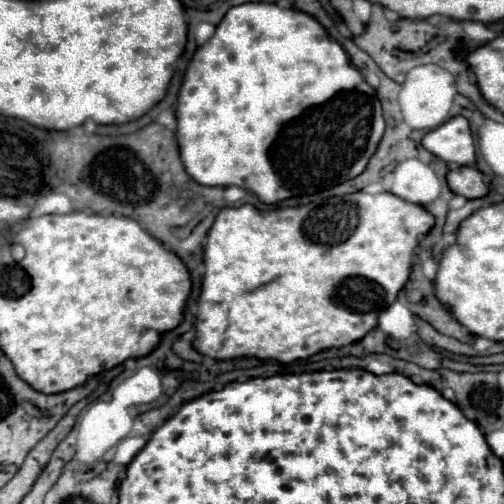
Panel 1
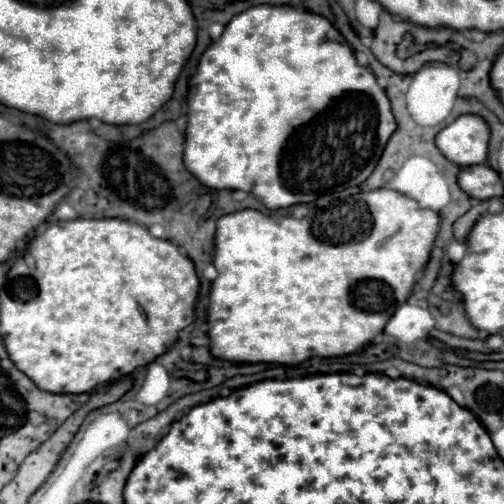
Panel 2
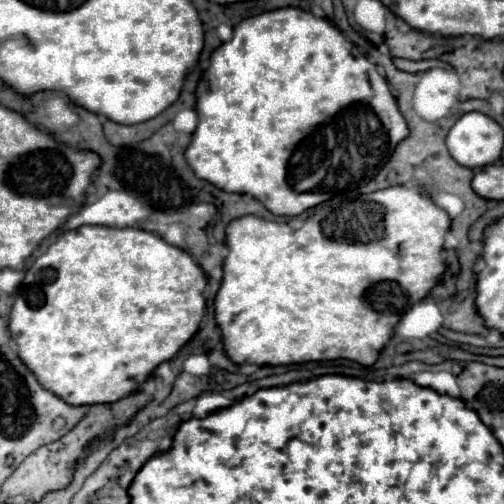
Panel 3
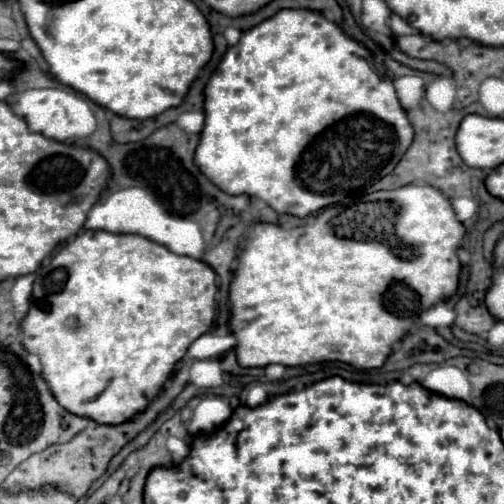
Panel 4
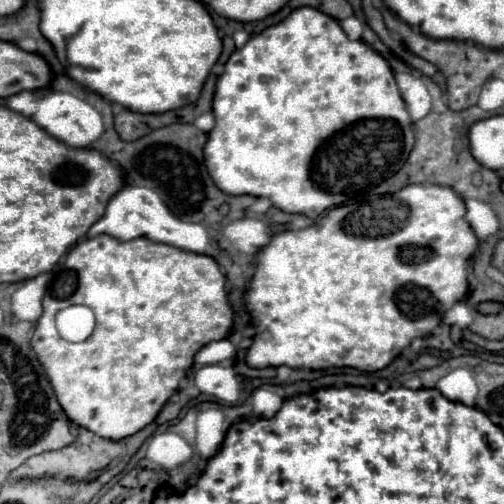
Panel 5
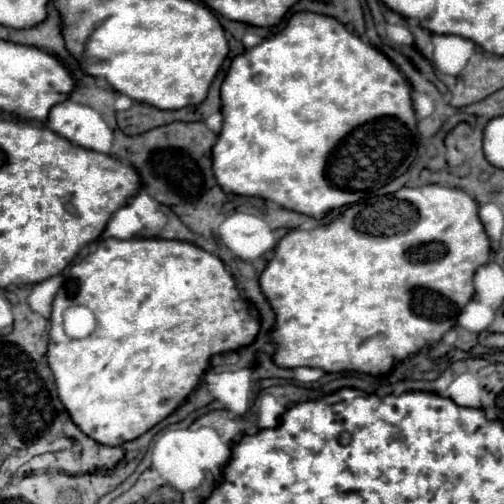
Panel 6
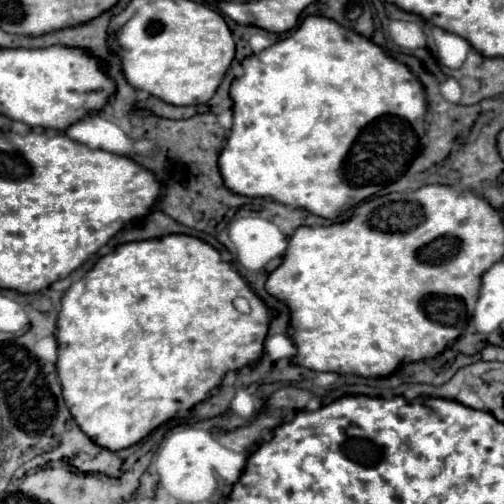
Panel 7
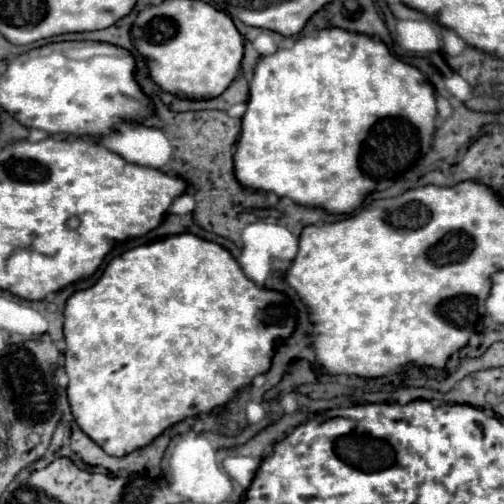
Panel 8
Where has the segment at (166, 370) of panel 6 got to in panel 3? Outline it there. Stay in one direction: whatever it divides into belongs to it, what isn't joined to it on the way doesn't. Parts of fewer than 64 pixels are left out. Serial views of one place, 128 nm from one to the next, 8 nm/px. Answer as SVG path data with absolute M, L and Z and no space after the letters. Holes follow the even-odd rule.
M82 226L78 230L64 232L56 242L52 242L46 250L46 254L40 254L30 268L26 270L24 286L20 294L14 296L12 310L10 310L10 334L18 344L18 356L28 364L28 368L34 372L34 376L40 380L44 388L54 392L58 398L62 398L70 406L94 406L94 404L114 404L122 398L128 398L138 390L140 384L144 384L152 372L162 364L172 360L182 346L186 346L198 332L200 322L206 312L206 276L204 270L194 262L194 258L180 250L166 244L160 236L138 230L138 228L108 228L108 226Z

